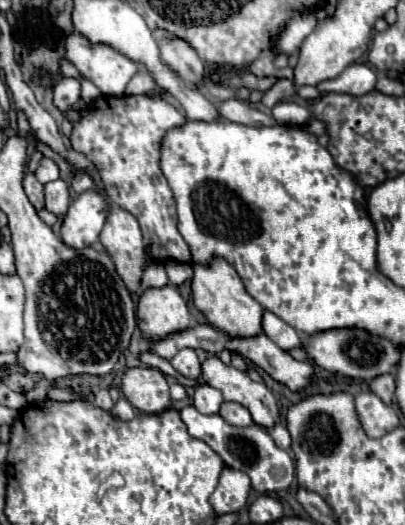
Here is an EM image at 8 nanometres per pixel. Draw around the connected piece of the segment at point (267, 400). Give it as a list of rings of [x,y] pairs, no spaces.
[[[214,356],[202,362],[202,378],[212,388],[220,390],[226,402],[238,402],[246,406],[254,424],[272,428],[280,422],[280,406],[276,396],[266,388],[266,384],[248,378],[246,372],[226,366]]]

